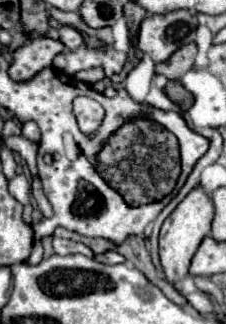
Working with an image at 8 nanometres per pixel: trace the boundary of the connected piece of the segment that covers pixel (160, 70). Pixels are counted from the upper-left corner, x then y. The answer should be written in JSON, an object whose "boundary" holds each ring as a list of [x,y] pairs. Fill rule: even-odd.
{"boundary":[[[187,44],[181,50],[177,50],[169,60],[161,62],[155,66],[157,74],[163,74],[167,80],[181,80],[181,76],[193,68],[195,62],[195,54],[197,54],[197,46],[195,44]]]}

